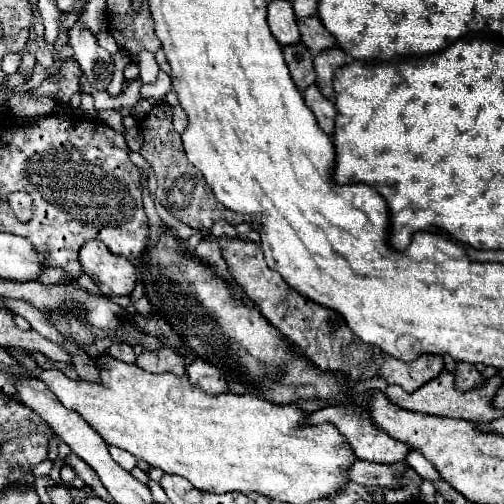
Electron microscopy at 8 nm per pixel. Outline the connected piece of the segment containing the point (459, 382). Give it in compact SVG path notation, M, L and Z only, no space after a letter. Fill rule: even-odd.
M457 363L457 371L455 371L455 387L459 391L471 391L475 385L483 383L485 379L481 377L481 373L477 371L475 365L471 363Z

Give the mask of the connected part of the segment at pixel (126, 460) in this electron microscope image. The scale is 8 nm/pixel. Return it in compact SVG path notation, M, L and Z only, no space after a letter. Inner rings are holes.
M111 447L111 457L113 457L113 461L117 461L125 471L131 471L131 469L137 465L135 457L133 457L131 453L119 449L119 447Z

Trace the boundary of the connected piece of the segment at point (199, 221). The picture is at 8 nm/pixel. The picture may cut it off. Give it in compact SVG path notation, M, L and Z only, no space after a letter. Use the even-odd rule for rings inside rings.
M161 103L155 105L145 119L141 121L141 135L143 135L143 147L141 147L141 155L149 161L149 165L155 171L157 177L157 191L155 191L155 199L167 207L167 211L177 217L181 223L189 225L191 229L197 231L209 231L211 225L215 221L227 221L229 225L239 225L237 223L237 213L225 209L213 195L211 187L205 183L203 175L187 161L183 145L181 145L181 135L173 129L171 123L171 105Z

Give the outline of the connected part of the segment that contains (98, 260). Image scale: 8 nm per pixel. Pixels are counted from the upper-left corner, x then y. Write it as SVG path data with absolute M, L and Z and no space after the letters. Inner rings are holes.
M87 241L81 251L79 251L79 263L83 267L83 273L89 275L93 279L93 283L99 287L99 291L107 297L115 297L115 295L129 295L135 289L137 283L137 267L121 257L111 253L101 241Z

